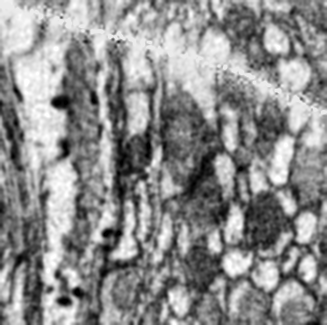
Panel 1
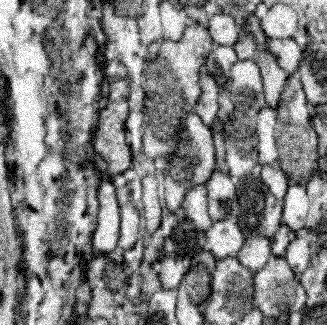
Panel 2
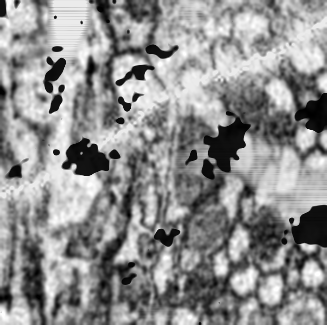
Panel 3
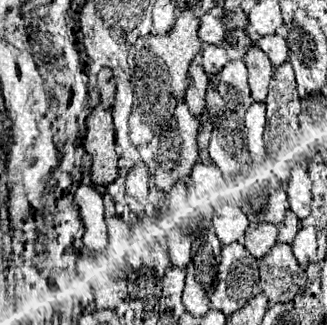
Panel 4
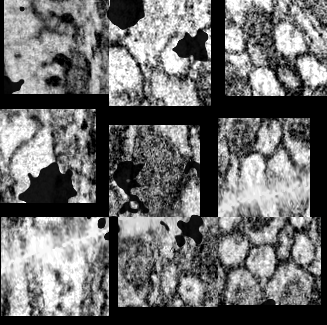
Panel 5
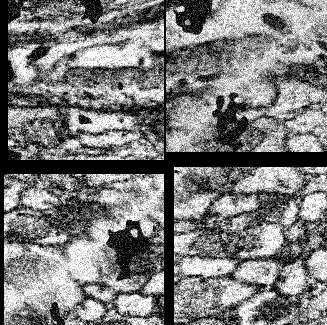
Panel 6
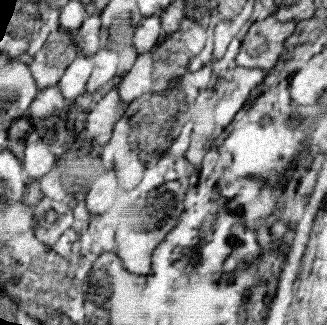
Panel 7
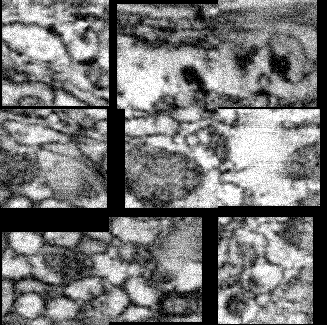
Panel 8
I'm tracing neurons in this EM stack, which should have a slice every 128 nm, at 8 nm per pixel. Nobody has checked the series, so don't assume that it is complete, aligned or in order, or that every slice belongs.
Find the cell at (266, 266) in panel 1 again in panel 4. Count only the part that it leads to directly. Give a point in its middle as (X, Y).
(261, 239)

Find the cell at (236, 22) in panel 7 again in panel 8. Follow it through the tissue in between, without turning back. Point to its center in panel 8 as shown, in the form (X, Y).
(34, 136)

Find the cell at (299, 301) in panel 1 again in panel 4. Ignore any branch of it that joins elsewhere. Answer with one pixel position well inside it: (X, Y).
(281, 278)

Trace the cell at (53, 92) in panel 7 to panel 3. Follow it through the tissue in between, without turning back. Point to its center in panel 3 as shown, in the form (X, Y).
(305, 137)

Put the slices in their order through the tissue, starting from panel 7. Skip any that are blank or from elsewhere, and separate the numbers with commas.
7, 8, 3, 5, 1, 6, 2, 4

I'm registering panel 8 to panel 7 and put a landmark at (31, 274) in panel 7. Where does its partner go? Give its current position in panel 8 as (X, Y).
(297, 252)

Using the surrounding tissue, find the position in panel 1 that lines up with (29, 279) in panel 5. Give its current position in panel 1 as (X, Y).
(29, 295)

